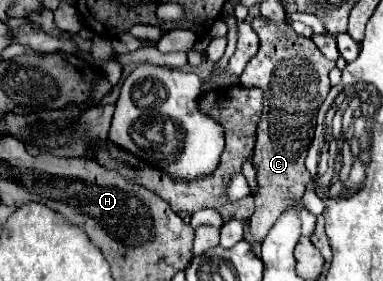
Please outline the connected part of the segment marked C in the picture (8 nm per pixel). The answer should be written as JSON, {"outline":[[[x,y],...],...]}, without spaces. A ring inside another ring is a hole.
{"outline":[[[256,17],[250,25],[260,37],[260,49],[248,61],[244,73],[240,75],[240,83],[244,87],[264,89],[264,111],[256,131],[258,141],[254,151],[258,193],[254,197],[256,211],[250,217],[254,241],[262,241],[272,223],[286,211],[290,201],[300,201],[312,181],[304,167],[304,159],[314,137],[316,113],[332,87],[328,73],[332,67],[336,67],[336,63],[324,59],[312,39],[298,35],[286,21],[268,21],[264,17]]]}

